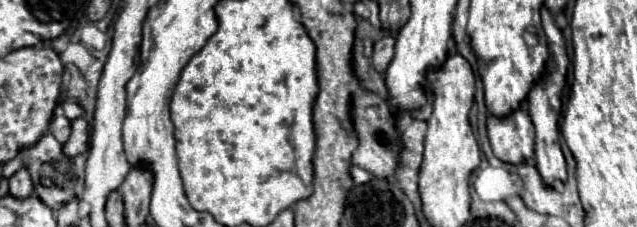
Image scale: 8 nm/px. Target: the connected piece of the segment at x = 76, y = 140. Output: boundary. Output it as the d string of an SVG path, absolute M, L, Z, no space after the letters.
M82 118L72 120L72 134L68 138L68 142L62 146L64 156L78 156L82 152L88 150L88 140L90 140L90 132L88 132L88 124Z

